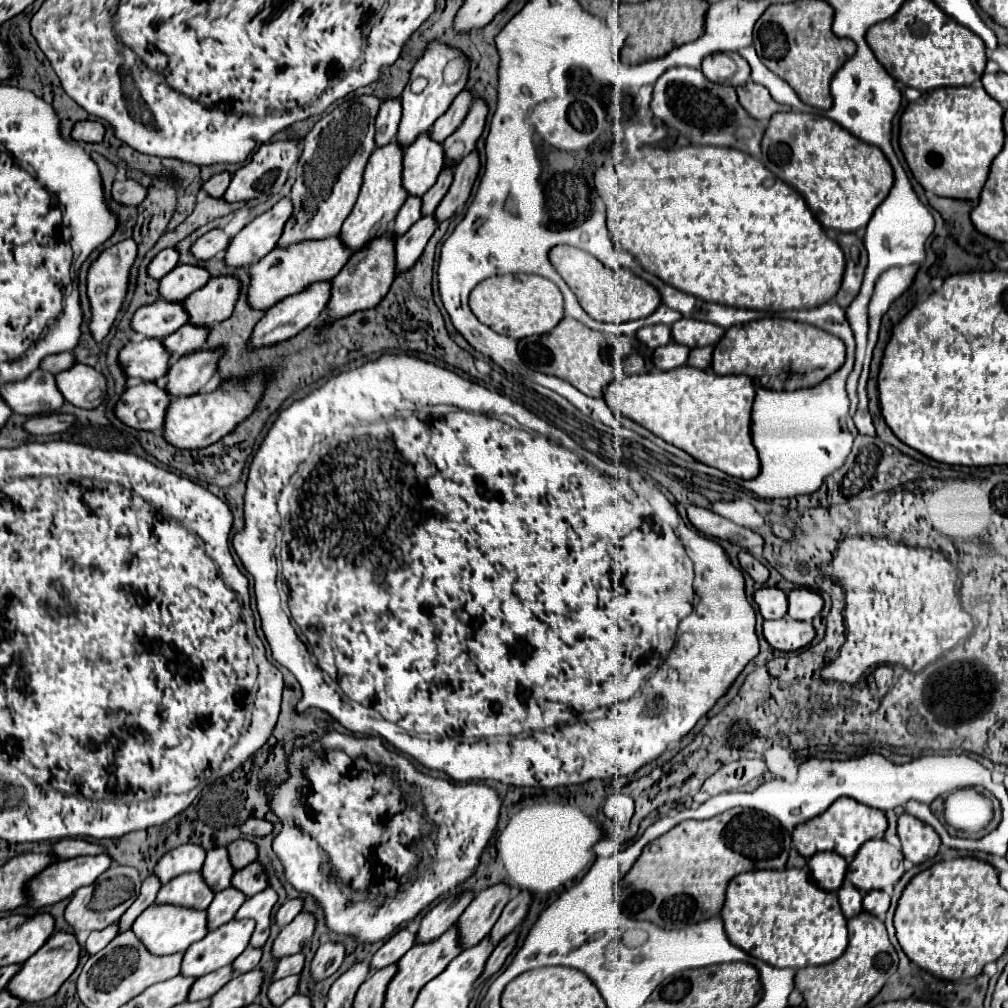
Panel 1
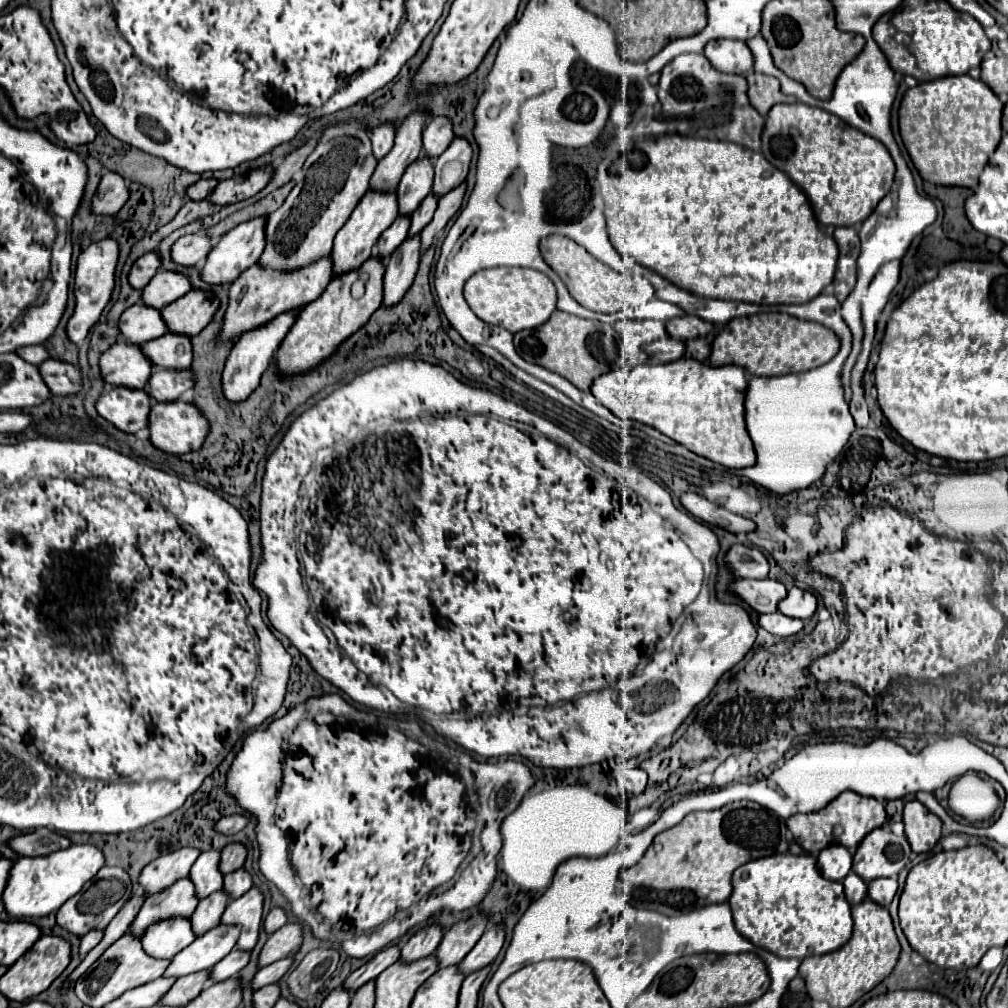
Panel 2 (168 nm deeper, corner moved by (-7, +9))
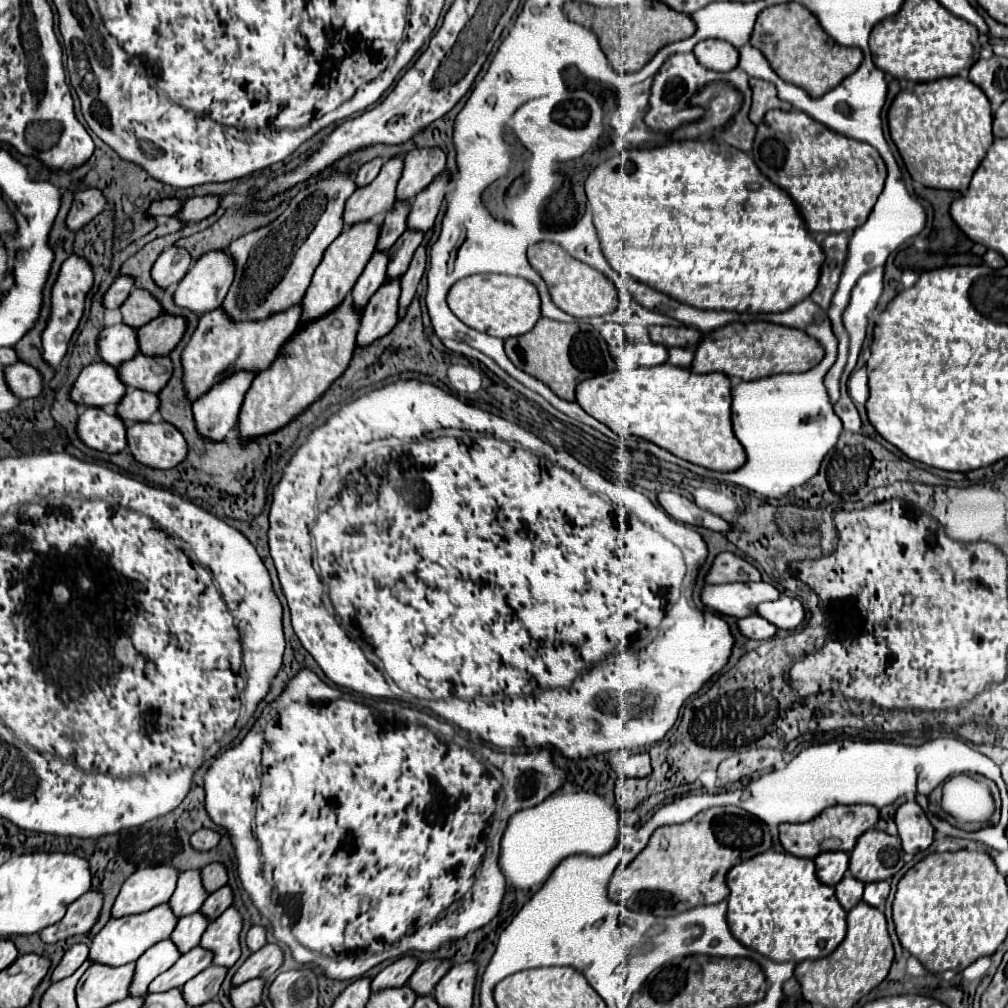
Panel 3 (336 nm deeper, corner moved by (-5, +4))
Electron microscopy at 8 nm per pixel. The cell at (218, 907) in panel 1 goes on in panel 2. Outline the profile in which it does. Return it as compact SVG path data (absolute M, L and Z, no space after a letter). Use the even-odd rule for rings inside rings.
M224 889L208 895L208 899L202 899L198 903L196 911L192 913L192 929L196 931L196 935L204 935L212 927L218 927L222 915L224 915L222 911L226 909L228 903L230 903L230 899L228 899L228 895L224 895Z

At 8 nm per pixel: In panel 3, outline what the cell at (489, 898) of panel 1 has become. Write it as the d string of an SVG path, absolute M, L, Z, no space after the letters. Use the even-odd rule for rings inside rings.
M428 960L414 970L414 974L408 980L408 986L416 992L416 996L430 996L448 968L450 964L446 960Z

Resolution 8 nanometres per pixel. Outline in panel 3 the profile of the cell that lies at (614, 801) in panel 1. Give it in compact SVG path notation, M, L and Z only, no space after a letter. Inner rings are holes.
M634 752L622 766L628 778L644 778L650 774L650 756L648 752Z

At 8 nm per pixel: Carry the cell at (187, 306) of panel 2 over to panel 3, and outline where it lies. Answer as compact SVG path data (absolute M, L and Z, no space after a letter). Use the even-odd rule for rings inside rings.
M160 314L150 324L138 328L138 346L144 356L168 356L186 330L184 318Z

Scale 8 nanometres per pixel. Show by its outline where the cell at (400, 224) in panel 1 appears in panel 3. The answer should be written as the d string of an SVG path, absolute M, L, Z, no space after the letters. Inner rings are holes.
M374 252L370 262L366 264L362 276L358 278L356 286L352 288L352 304L356 310L364 310L370 296L384 284L386 264L388 264L388 254L386 252Z

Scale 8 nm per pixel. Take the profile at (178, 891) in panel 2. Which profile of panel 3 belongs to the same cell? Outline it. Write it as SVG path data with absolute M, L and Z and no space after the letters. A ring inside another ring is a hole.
M160 904L152 912L146 914L134 914L134 916L124 916L124 918L112 918L108 924L92 938L90 944L90 956L88 960L92 964L104 964L104 966L124 966L128 962L138 960L150 946L158 944L160 940L166 940L170 932L176 928L178 918L172 914L168 904Z

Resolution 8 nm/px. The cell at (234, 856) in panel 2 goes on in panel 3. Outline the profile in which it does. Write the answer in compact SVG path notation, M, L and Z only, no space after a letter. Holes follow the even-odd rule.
M210 864L210 866L202 868L200 870L200 876L202 876L202 886L206 888L208 894L216 892L218 888L222 888L228 882L226 868L222 864Z

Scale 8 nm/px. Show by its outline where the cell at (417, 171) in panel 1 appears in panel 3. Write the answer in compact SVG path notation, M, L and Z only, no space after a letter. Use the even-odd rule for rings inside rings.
M396 202L394 210L390 210L380 226L380 236L376 242L378 252L386 252L392 248L392 244L402 236L406 230L406 216L410 212L410 202Z

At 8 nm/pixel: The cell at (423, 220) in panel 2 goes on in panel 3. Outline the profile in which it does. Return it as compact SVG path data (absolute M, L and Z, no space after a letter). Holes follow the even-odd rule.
M406 230L396 240L396 244L388 250L390 262L388 262L388 268L386 268L386 280L396 280L406 272L412 256L414 256L414 252L420 244L422 244L422 234L414 232L414 230Z

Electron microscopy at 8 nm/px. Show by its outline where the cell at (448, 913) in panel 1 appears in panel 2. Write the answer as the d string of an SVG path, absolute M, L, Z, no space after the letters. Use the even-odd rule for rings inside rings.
M434 923L434 925L428 925L424 929L420 929L418 933L414 933L408 943L402 947L402 953L400 953L400 959L402 961L416 961L416 959L422 959L430 953L436 951L436 947L440 945L440 939L442 939L442 925L440 923Z

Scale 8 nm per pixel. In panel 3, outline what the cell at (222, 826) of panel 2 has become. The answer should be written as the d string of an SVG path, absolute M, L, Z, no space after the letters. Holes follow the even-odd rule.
M198 830L190 836L190 844L194 850L210 850L218 844L218 840L220 840L220 836L212 830Z

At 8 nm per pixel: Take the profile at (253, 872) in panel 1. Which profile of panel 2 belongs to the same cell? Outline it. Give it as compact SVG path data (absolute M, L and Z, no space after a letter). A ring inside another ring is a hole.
M236 869L224 877L224 889L230 893L232 899L242 897L250 887L252 887L252 877L246 869Z

